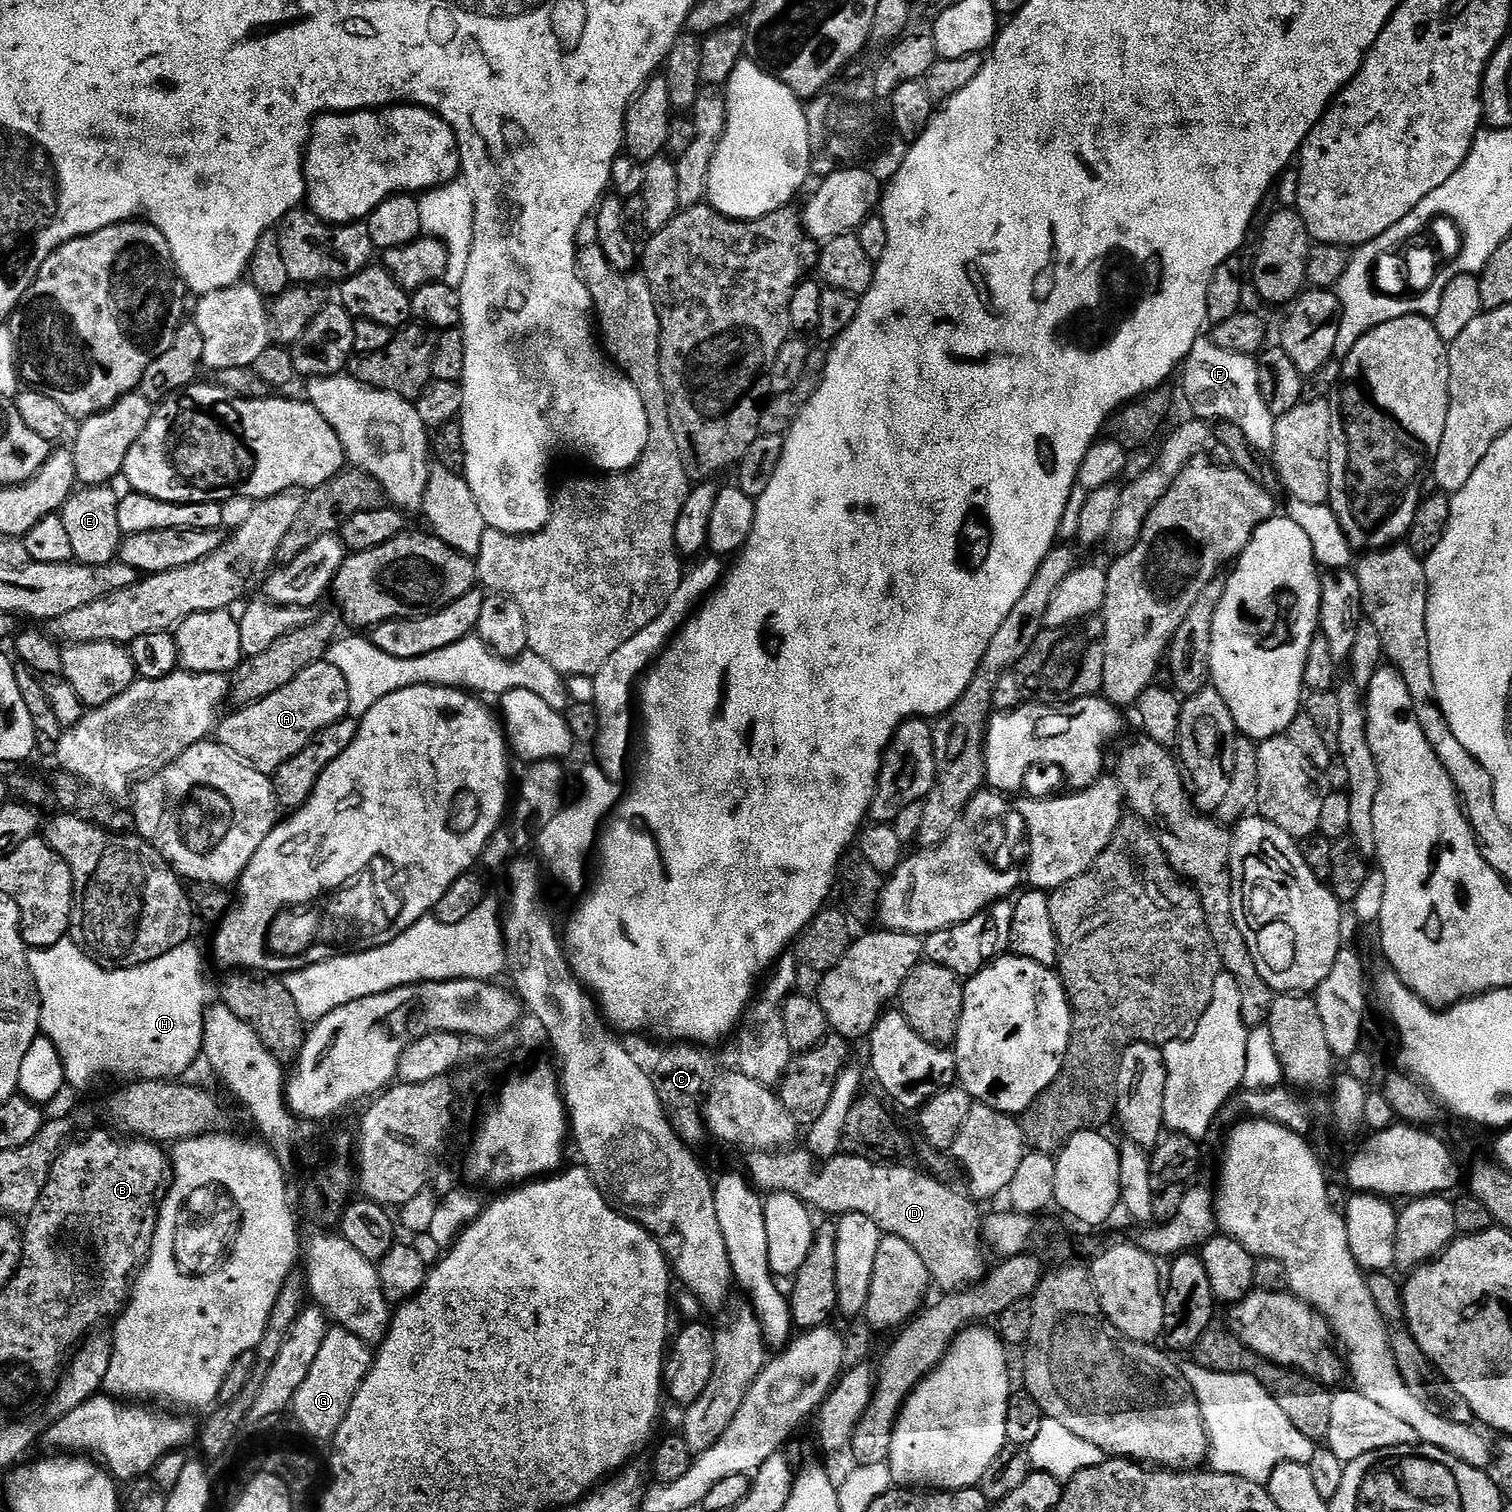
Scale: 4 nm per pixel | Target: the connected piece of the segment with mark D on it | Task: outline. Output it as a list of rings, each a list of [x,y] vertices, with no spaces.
[[[796,1146],[791,1150],[777,1150],[775,1152],[752,1152],[749,1155],[746,1175],[753,1188],[764,1194],[774,1192],[789,1192],[799,1196],[809,1209],[817,1213],[829,1212],[829,1217],[839,1218],[850,1214],[866,1214],[874,1226],[880,1228],[886,1236],[897,1236],[914,1246],[914,1251],[922,1257],[926,1265],[929,1281],[941,1288],[941,1293],[959,1292],[965,1288],[979,1284],[990,1271],[990,1263],[984,1257],[986,1245],[982,1239],[982,1215],[978,1209],[977,1201],[971,1195],[959,1192],[916,1168],[908,1168],[907,1163],[902,1164],[875,1164],[861,1156],[841,1154],[833,1160],[823,1163],[817,1160],[811,1152],[803,1147]]]

